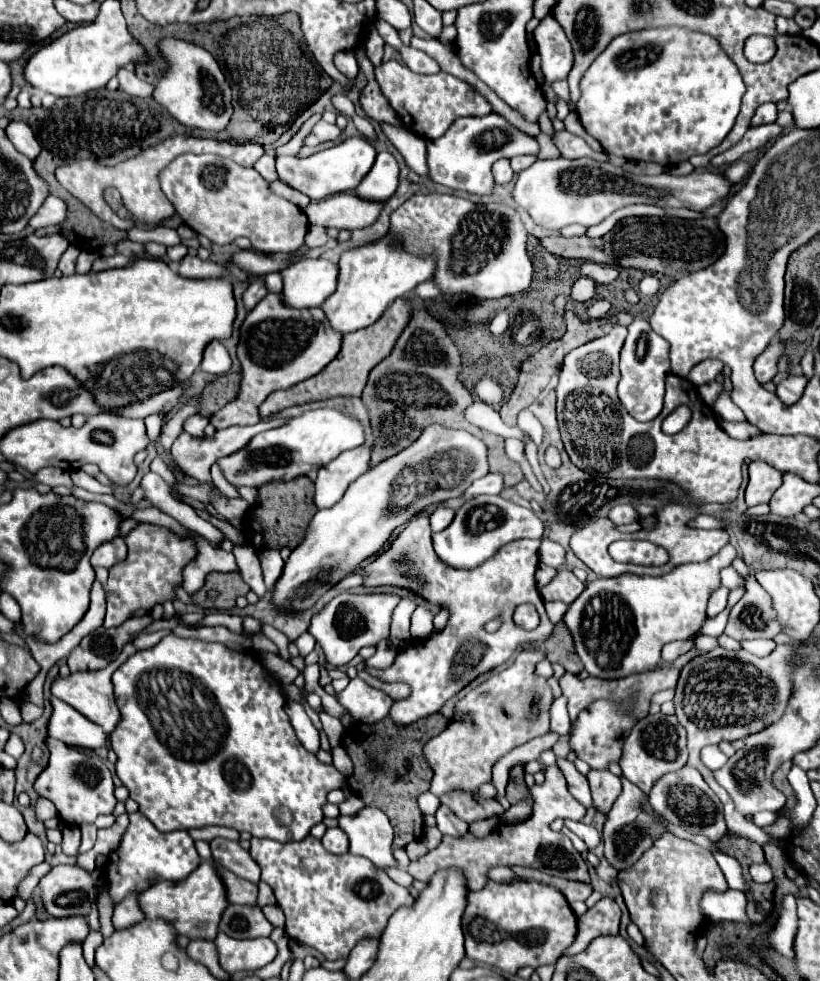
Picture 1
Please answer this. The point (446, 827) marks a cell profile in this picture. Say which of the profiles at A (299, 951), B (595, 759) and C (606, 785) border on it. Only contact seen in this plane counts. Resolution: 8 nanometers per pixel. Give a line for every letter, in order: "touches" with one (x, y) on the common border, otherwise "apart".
A: apart
B: apart
C: apart

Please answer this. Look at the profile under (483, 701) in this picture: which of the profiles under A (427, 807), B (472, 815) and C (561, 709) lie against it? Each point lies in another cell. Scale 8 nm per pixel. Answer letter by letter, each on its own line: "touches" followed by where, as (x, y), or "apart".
A: touches (434, 794)
B: touches (459, 791)
C: touches (549, 714)

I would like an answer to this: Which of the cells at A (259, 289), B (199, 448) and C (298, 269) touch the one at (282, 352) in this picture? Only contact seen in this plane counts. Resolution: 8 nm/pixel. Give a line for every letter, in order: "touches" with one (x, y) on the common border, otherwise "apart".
A: touches (258, 302)
B: touches (239, 424)
C: touches (295, 308)

